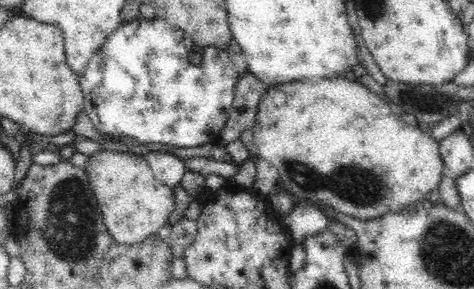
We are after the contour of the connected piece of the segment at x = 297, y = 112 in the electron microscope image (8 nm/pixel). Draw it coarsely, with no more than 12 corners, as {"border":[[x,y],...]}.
{"border":[[344,77],[269,86],[282,187],[362,221],[442,181],[438,140]]}

